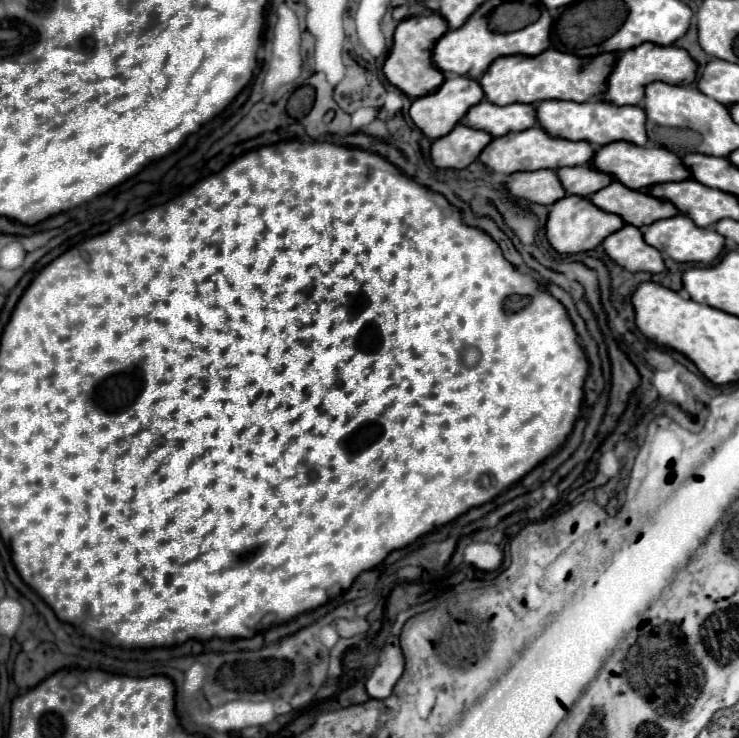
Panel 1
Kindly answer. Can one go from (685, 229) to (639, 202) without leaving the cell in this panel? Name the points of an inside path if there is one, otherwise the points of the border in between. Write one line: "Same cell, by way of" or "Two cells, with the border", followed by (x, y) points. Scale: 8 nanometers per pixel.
Two cells, with the border (642, 229), (646, 225), (657, 222), (657, 220), (673, 218), (673, 216), (677, 216), (680, 213)

